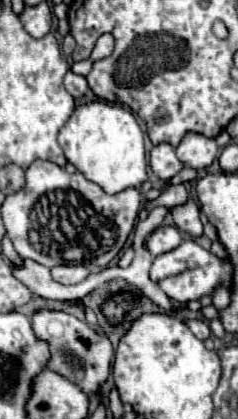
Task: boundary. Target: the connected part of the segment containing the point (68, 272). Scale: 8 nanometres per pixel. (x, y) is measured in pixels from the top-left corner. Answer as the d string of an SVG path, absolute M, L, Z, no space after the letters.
M59 265L59 267L53 267L51 269L51 275L55 281L63 283L63 285L75 285L75 283L81 283L83 279L87 279L89 275L89 269L85 265Z

